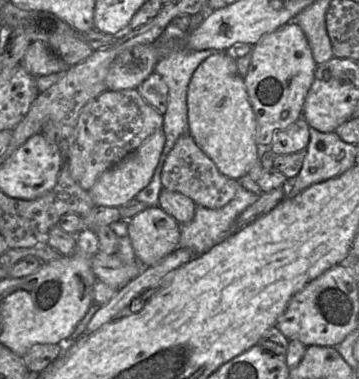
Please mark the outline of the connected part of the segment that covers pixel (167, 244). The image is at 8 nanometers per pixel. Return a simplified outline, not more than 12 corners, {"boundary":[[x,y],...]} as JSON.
{"boundary":[[159,206],[128,222],[137,260],[179,248],[181,225]]}

